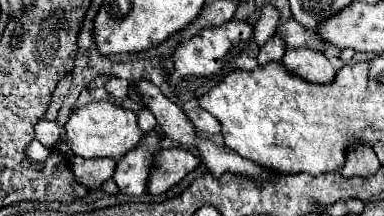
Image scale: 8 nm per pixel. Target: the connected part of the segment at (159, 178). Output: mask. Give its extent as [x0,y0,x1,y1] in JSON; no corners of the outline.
[149,147,201,195]

